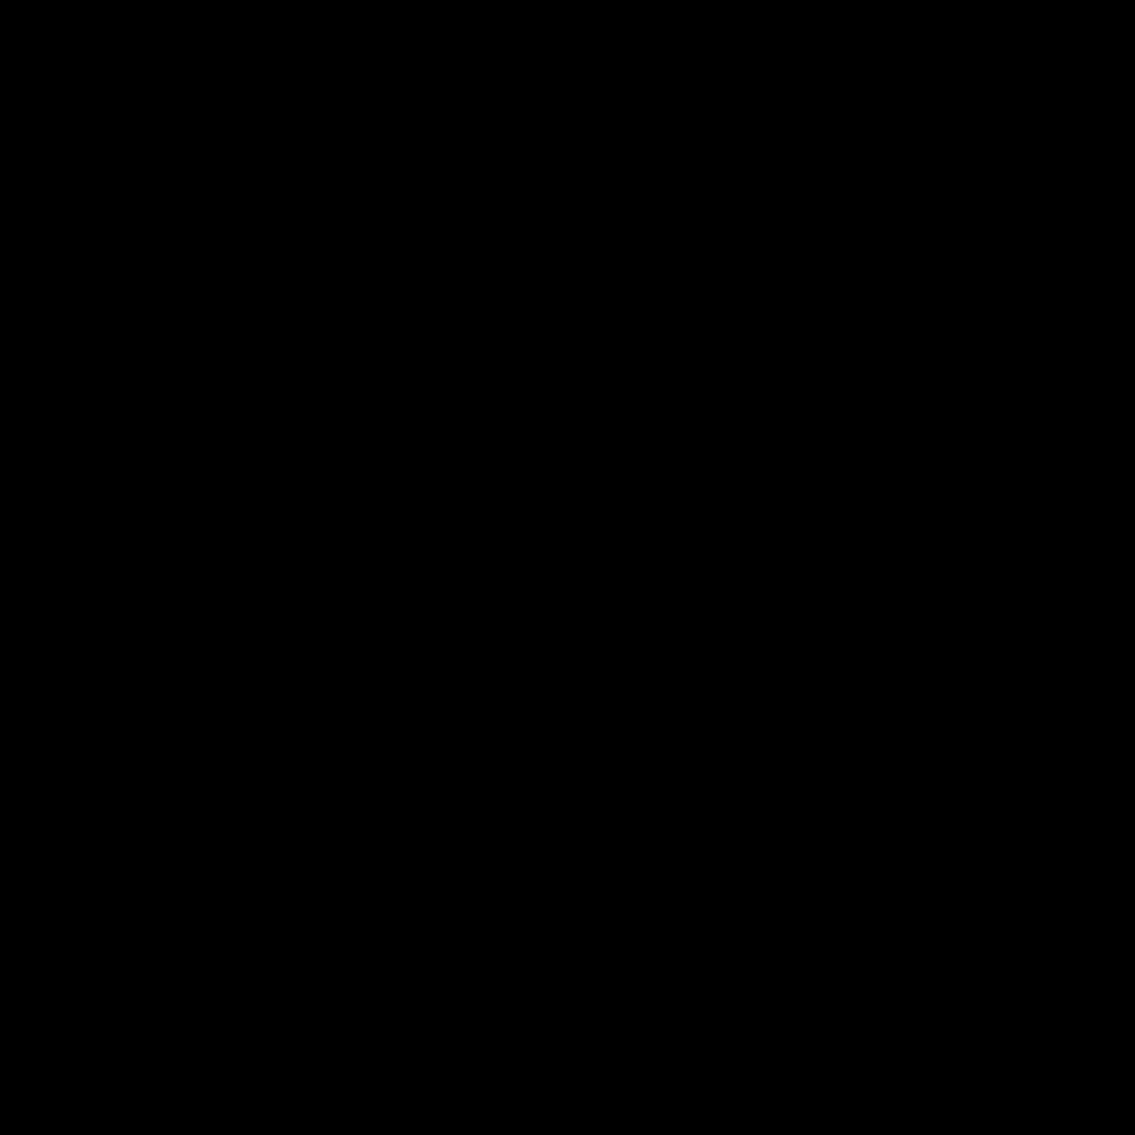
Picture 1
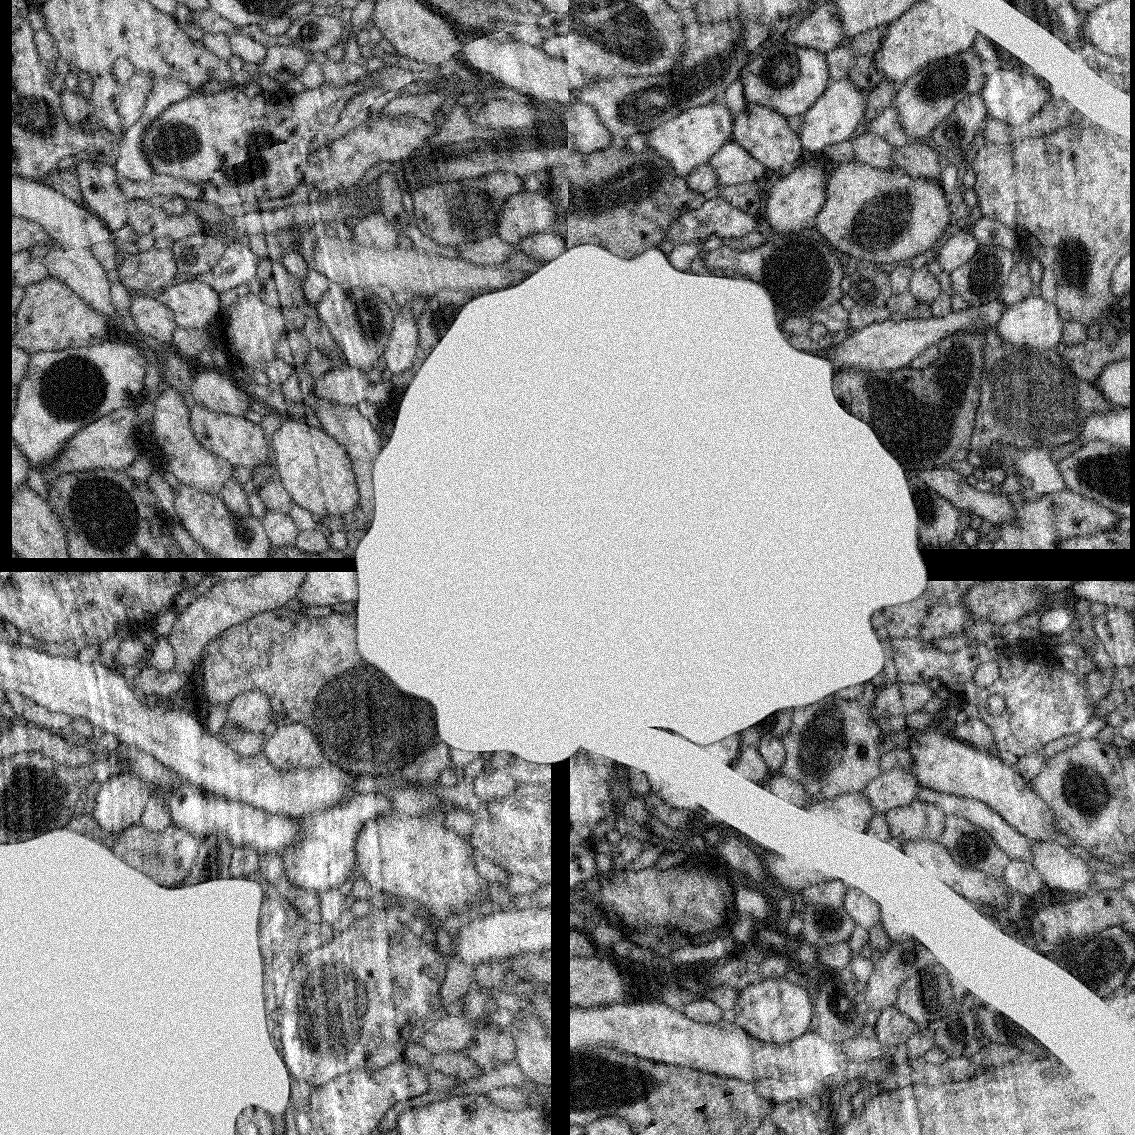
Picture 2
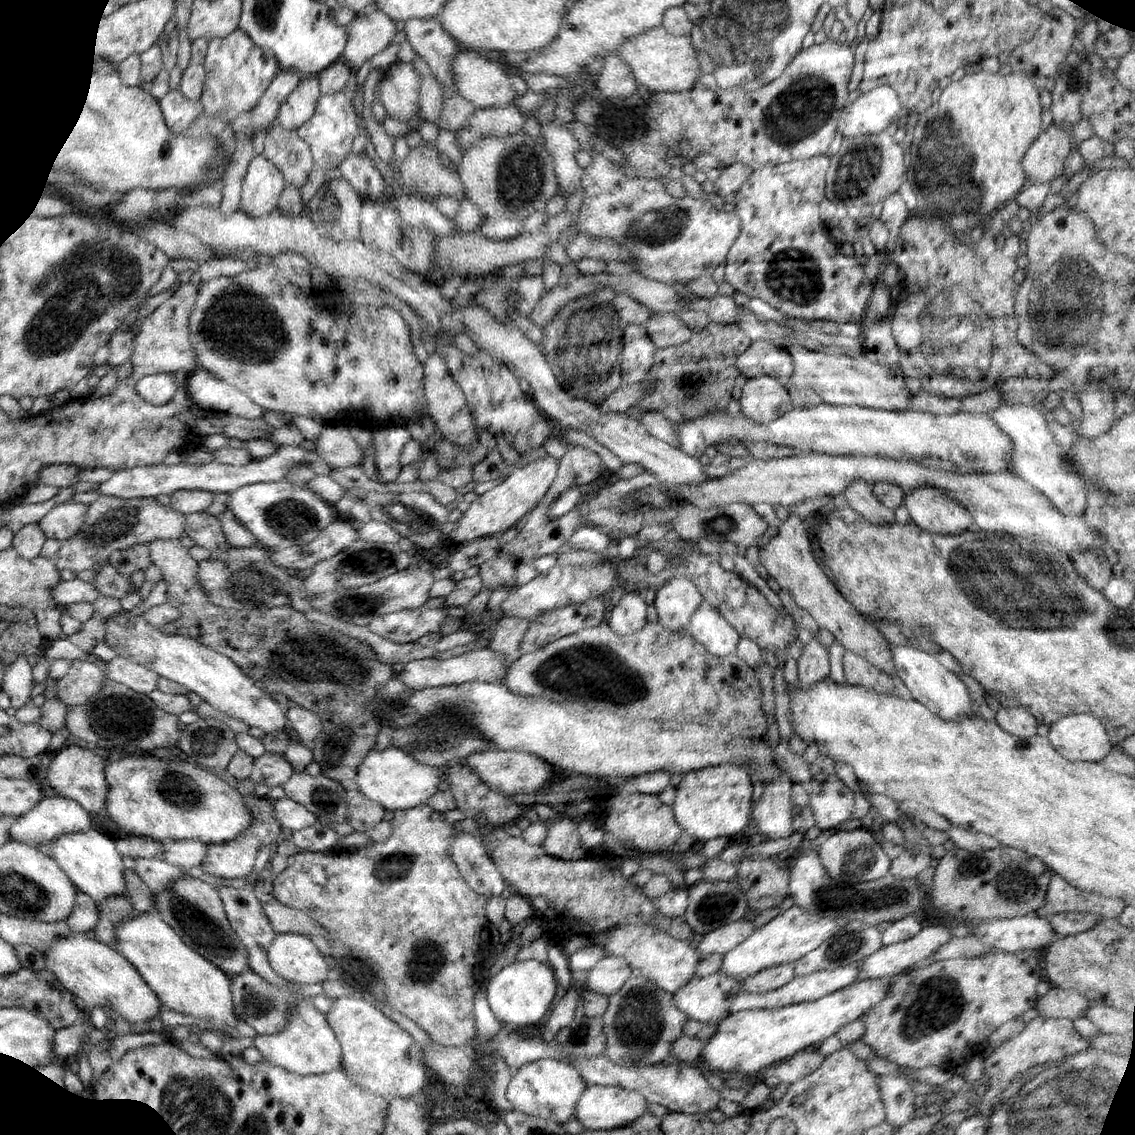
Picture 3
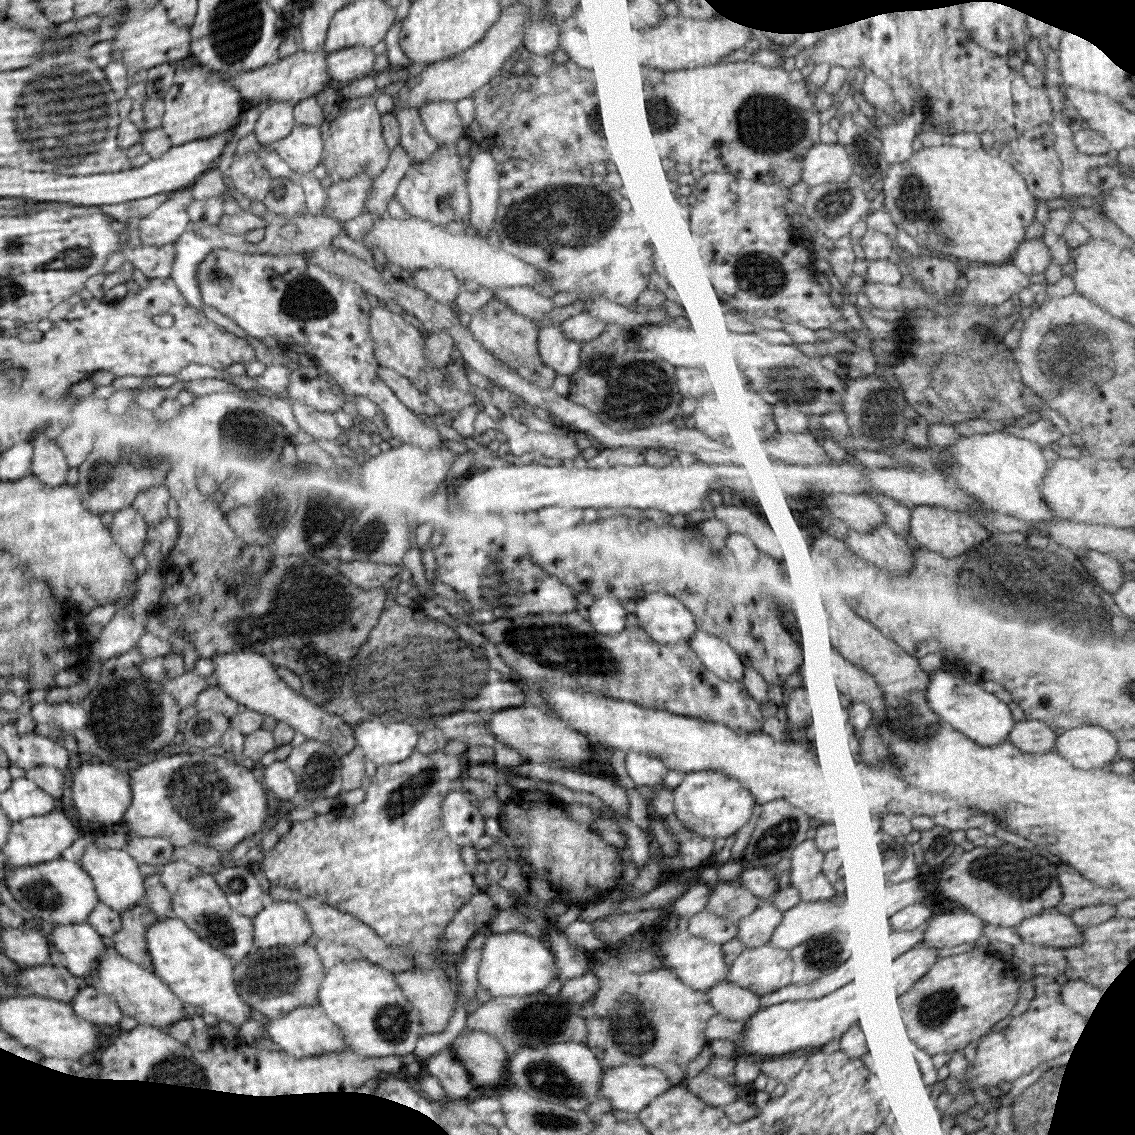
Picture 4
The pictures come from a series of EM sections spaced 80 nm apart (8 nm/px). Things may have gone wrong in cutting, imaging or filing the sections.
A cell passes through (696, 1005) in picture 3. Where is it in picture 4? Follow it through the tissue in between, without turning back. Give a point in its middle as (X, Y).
(734, 1002)

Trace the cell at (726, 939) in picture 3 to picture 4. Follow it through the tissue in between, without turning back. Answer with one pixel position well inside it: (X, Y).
(756, 928)

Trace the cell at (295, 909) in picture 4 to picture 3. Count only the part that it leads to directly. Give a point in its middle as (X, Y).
(294, 958)

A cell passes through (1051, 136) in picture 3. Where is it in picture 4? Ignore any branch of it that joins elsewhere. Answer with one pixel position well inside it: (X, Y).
(1031, 256)

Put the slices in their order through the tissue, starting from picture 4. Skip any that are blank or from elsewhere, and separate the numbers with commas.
4, 2, 3

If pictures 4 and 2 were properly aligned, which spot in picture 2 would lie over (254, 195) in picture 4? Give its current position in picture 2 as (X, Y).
(160, 249)

